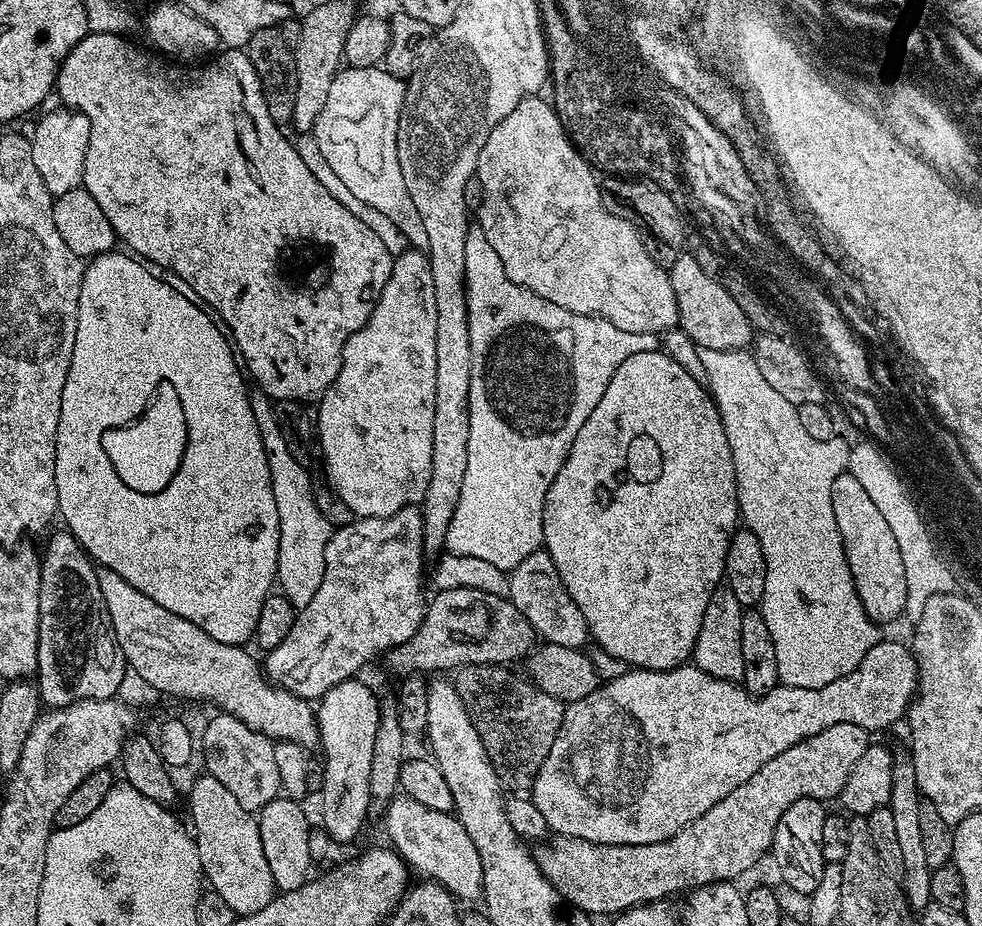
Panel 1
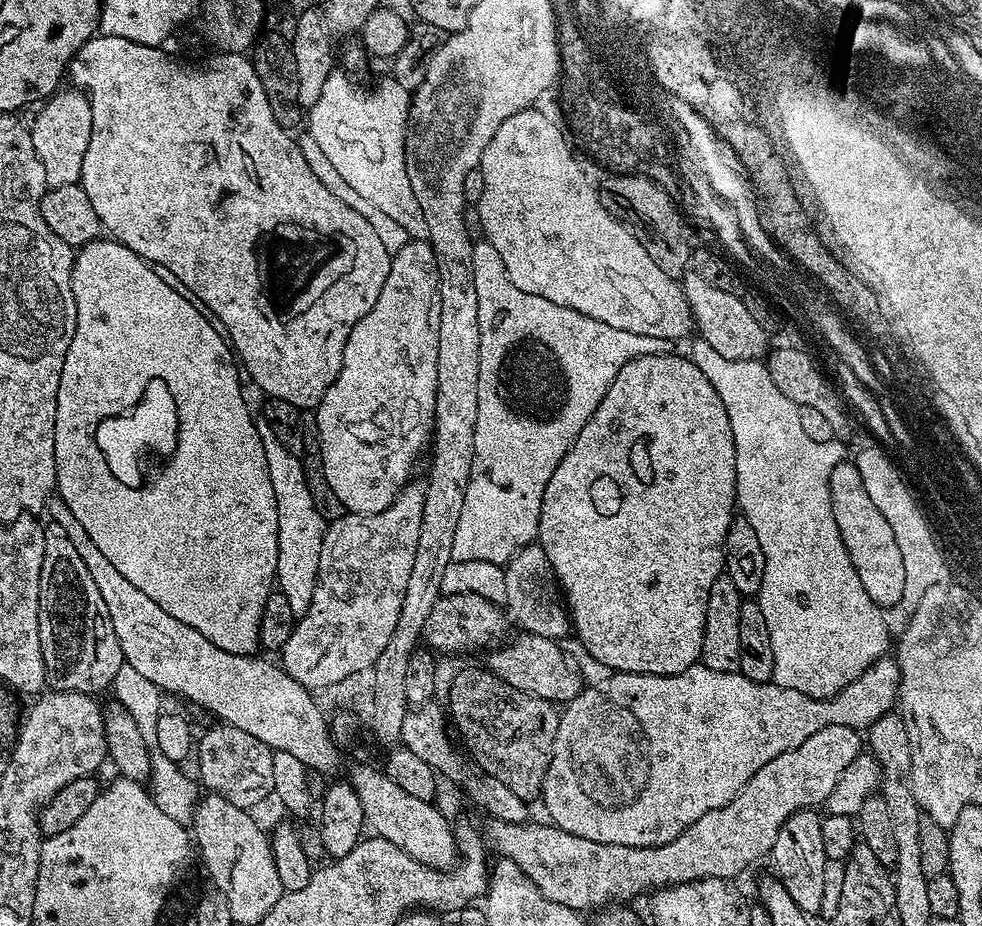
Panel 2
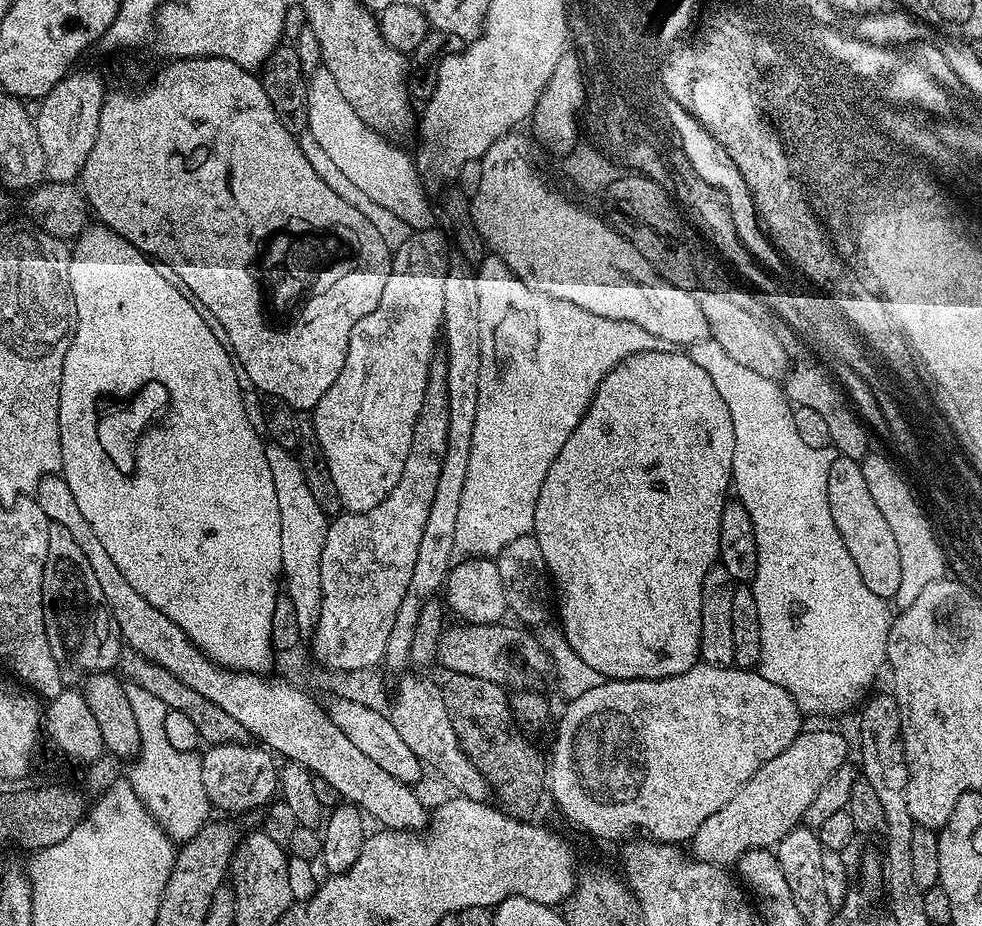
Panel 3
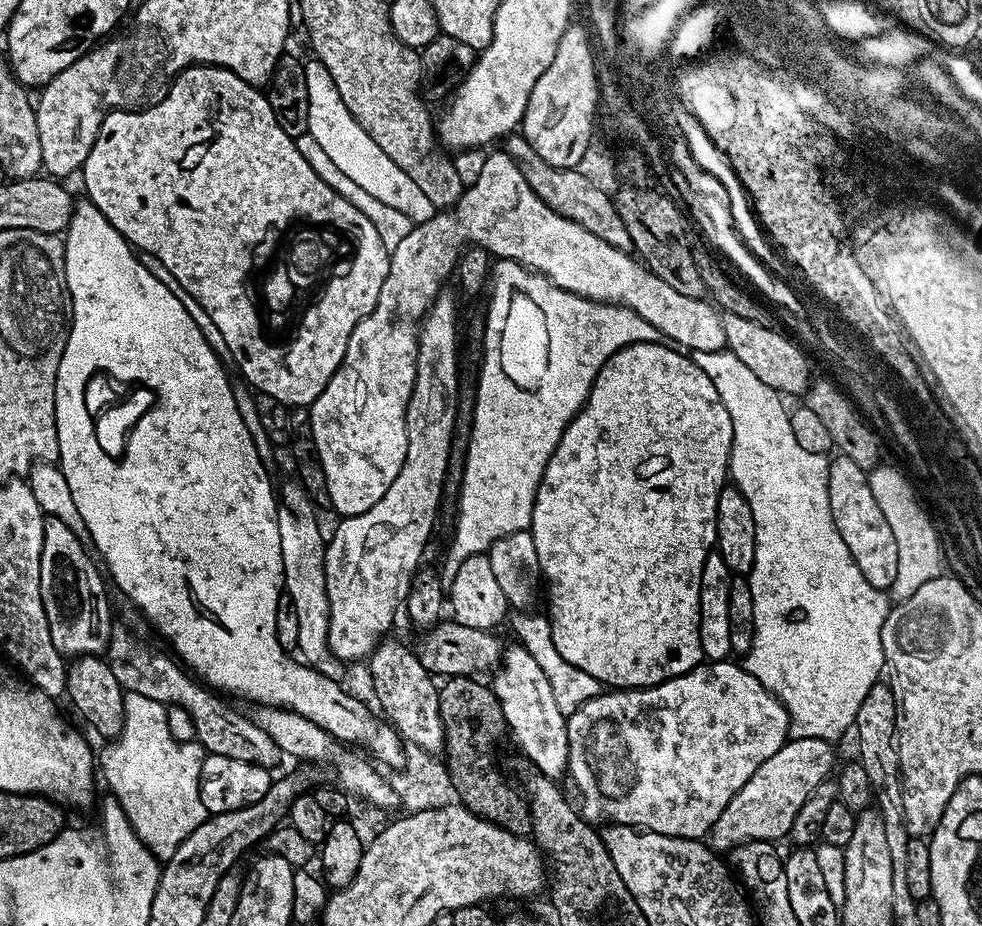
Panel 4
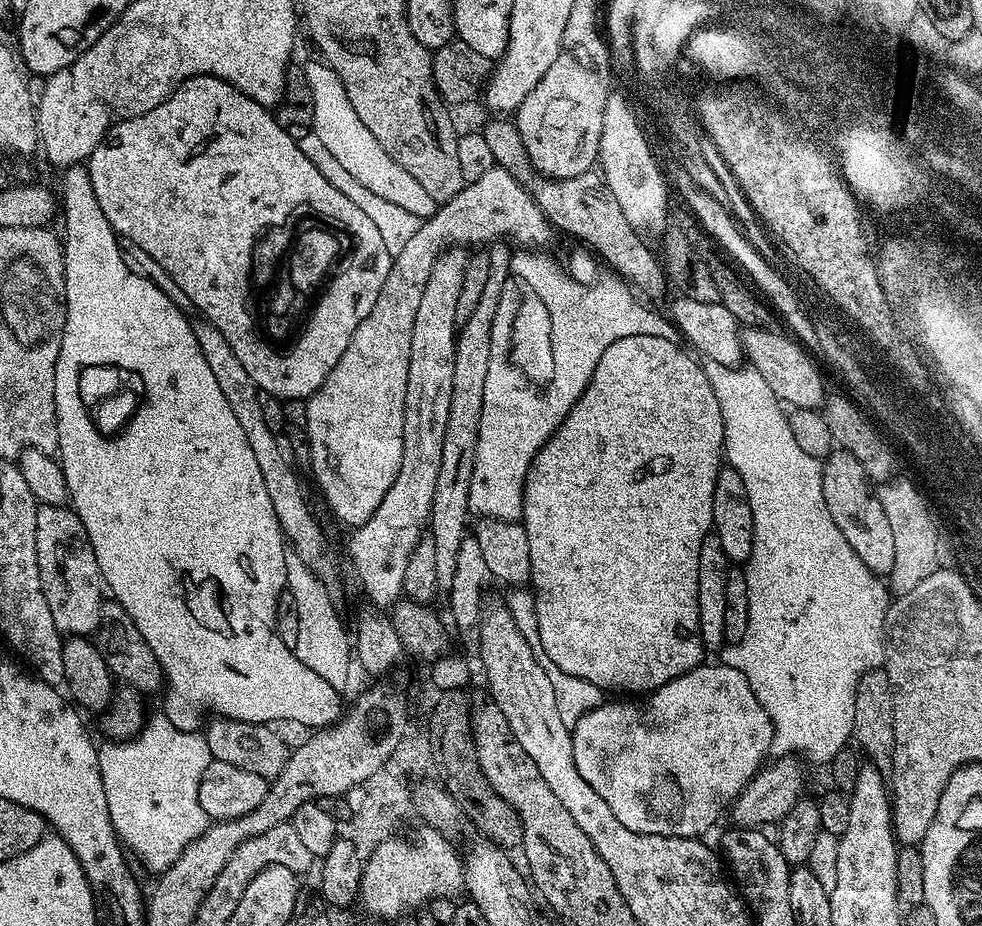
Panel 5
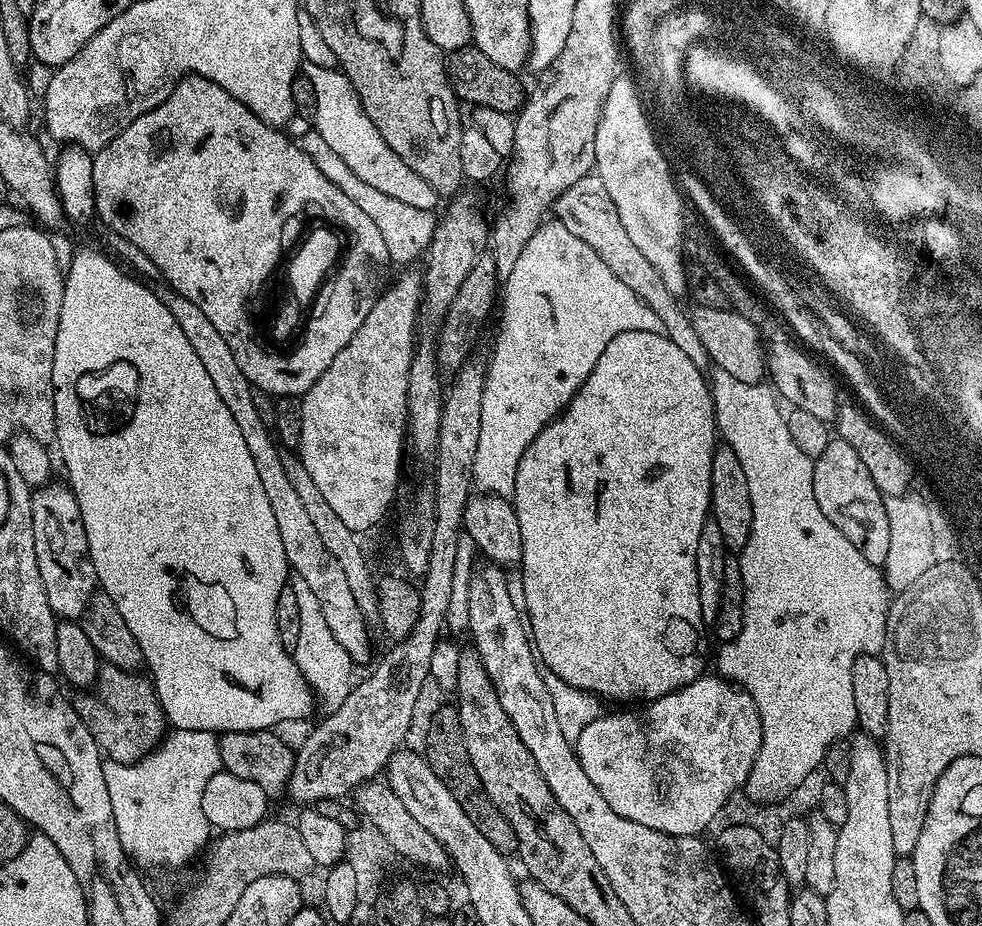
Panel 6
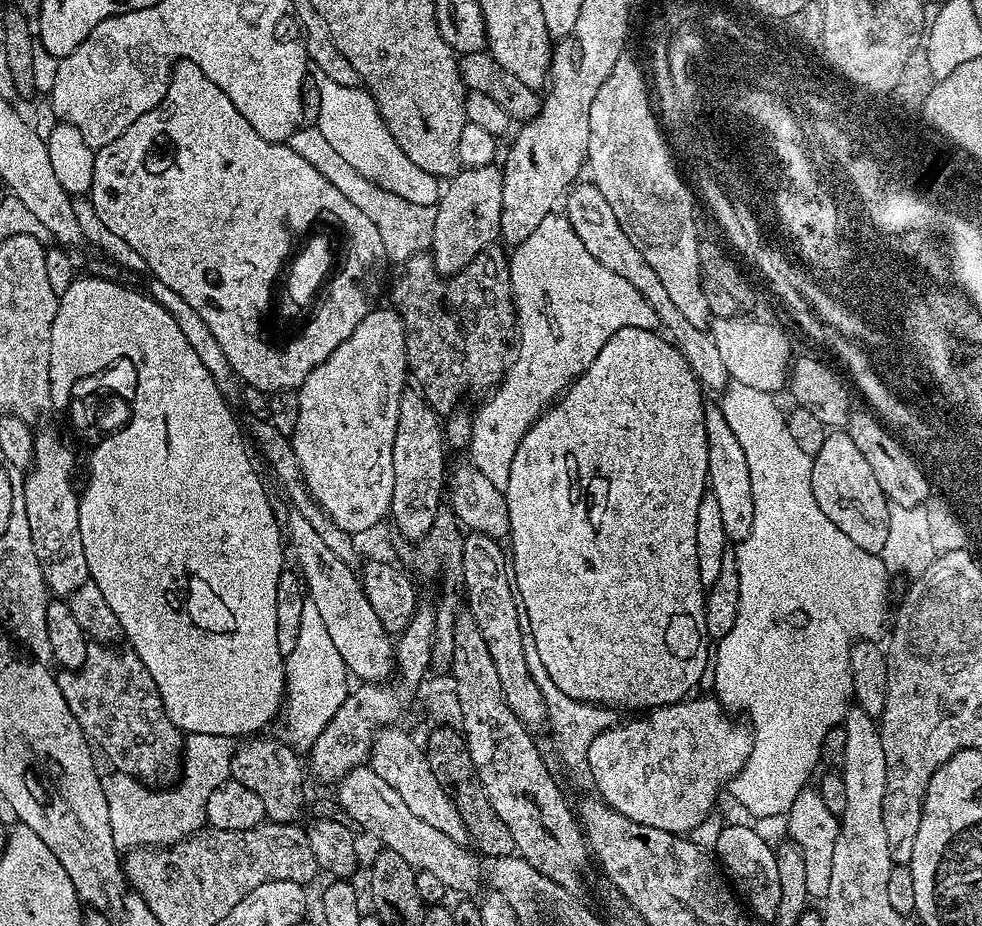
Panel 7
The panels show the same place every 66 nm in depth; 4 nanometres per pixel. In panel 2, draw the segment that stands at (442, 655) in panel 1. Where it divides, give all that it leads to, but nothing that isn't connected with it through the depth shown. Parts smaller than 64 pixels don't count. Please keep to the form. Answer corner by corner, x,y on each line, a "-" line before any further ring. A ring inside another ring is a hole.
450,593
441,595
440,600
434,602
434,610
430,610
422,640
436,654
476,652
479,648
491,650
505,643
509,635
508,624
510,625
509,617
501,605
479,597
478,594

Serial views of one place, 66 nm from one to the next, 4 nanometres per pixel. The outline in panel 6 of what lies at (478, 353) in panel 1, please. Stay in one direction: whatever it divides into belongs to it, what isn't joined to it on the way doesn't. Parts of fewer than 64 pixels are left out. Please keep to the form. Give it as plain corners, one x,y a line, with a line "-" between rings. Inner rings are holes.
556,218
541,223
540,228
534,234
534,238
530,238
530,242
526,242
526,246
522,249
522,255
518,257
518,263
515,264
513,271
506,274
505,280
508,281
505,284
503,281
502,288
503,291
504,288
508,291
508,304
504,304
500,308
500,329
496,332
496,349
492,352
492,360
490,356
486,364
488,373
486,374
486,386
482,390
482,431
478,433
478,451
474,453
472,478
475,487
481,493
508,498
516,491
516,471
518,470
518,462
522,458
522,454
526,454
526,446
530,446
530,442
534,442
536,435
568,407
576,391
586,382
590,370
594,370
594,362
598,362
598,354
602,354
602,350
606,350
606,346
610,346
610,342
618,334
629,332
630,330
663,332
663,326
661,319
654,314
653,310
650,310
650,306
644,304
643,301
636,297
633,290
630,290
630,287
626,286
602,262
602,259
590,246
582,242
577,235
570,234
570,231
566,230
566,227
560,224

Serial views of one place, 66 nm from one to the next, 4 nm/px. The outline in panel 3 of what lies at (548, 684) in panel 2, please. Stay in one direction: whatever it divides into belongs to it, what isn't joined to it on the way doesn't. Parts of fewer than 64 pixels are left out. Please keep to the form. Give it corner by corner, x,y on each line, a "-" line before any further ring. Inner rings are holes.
508,622
463,623
461,627
445,627
438,642
436,658
439,667
448,668
449,673
470,674
470,678
486,678
486,682
508,686
511,680
519,678
521,660
530,671
537,672
540,676
549,675
548,655
544,653
531,631
520,626
511,628

